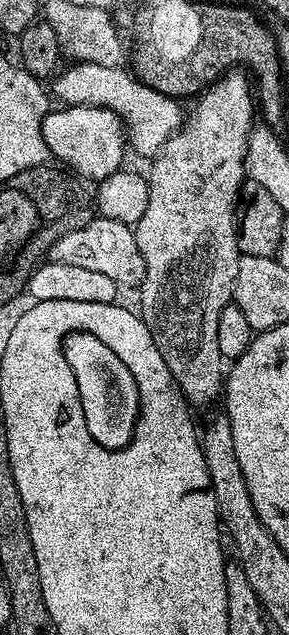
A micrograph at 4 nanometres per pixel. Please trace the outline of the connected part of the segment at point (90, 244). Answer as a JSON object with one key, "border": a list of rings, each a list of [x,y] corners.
{"border":[[[94,218],[87,226],[79,230],[71,230],[71,234],[63,234],[49,248],[49,260],[67,262],[67,266],[80,266],[86,270],[99,270],[111,278],[122,289],[136,289],[145,277],[143,254],[137,245],[137,233],[130,225],[104,218]]]}

